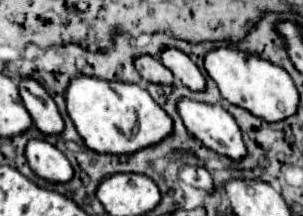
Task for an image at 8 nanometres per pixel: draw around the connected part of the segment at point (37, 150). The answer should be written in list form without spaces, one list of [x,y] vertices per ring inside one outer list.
[[[31,138],[27,142],[25,154],[33,172],[49,182],[67,182],[67,178],[71,178],[73,174],[65,154],[47,140]]]

